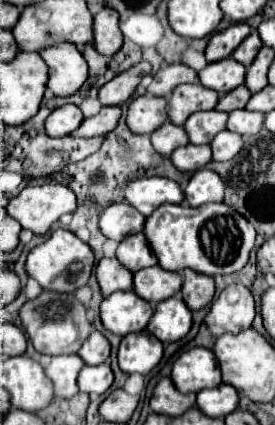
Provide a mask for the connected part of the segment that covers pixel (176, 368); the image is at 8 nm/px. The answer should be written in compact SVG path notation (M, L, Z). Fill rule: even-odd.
M193 347L173 363L171 379L181 393L197 393L221 383L221 369L211 349Z

